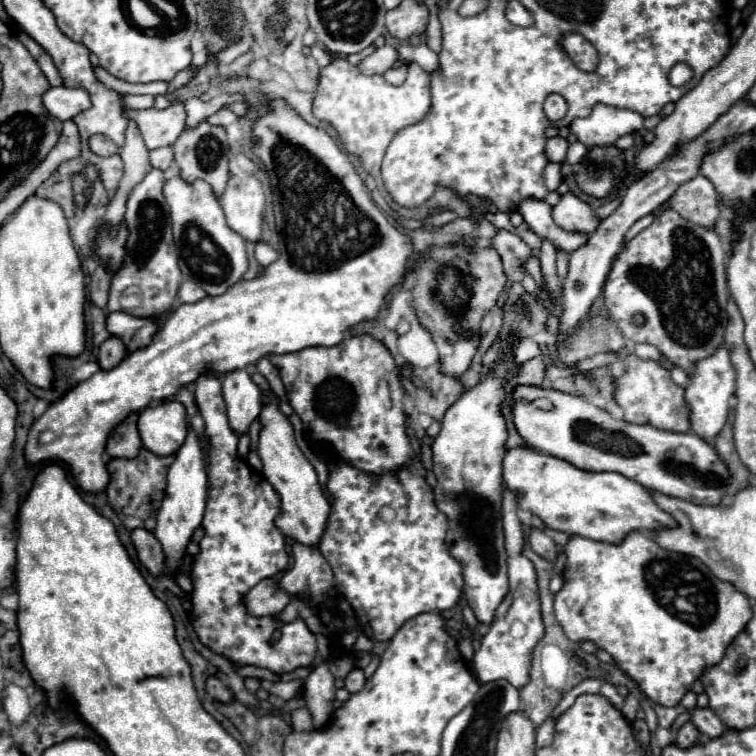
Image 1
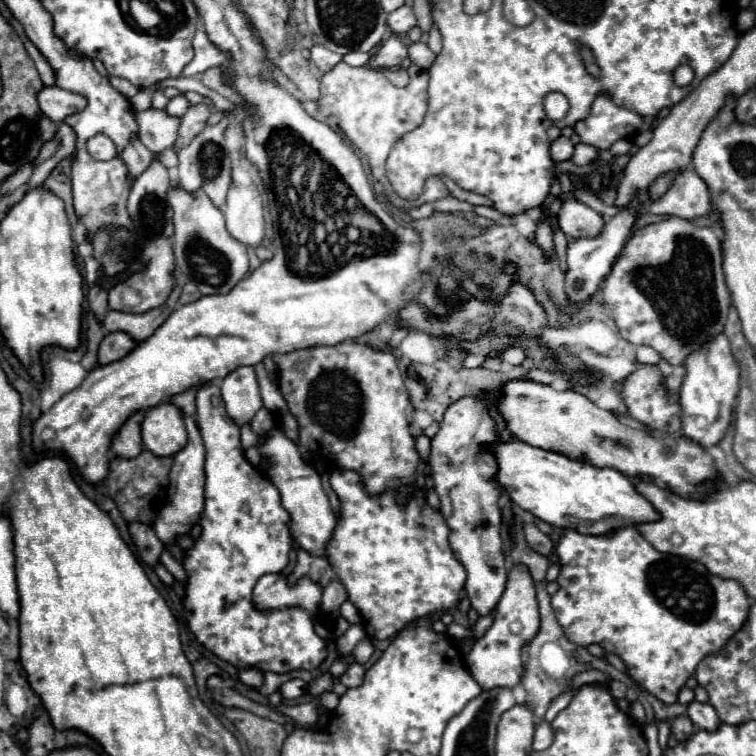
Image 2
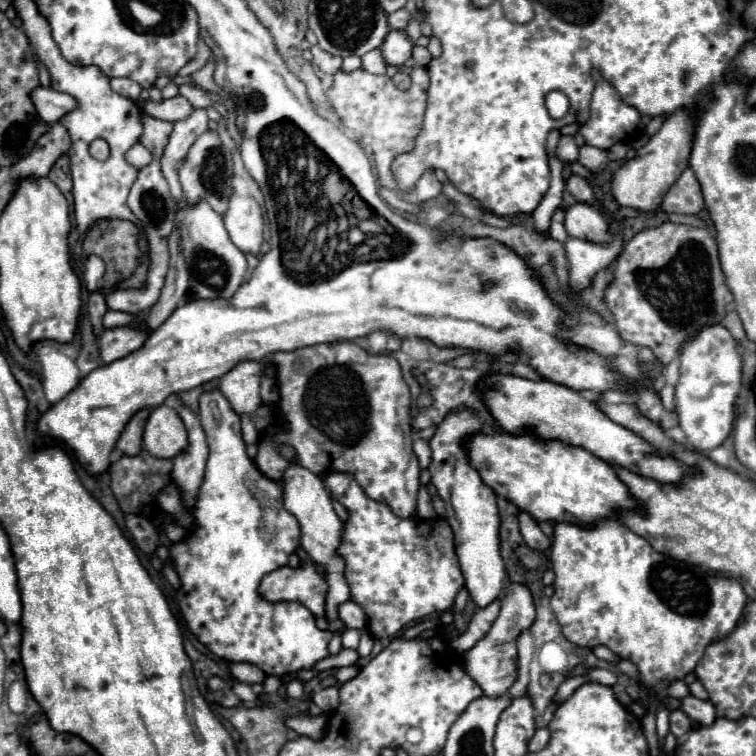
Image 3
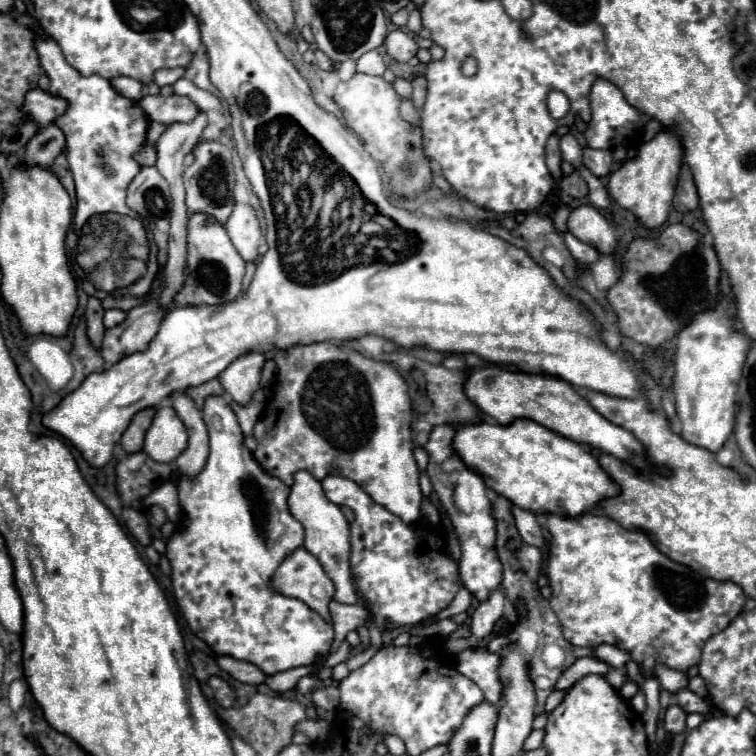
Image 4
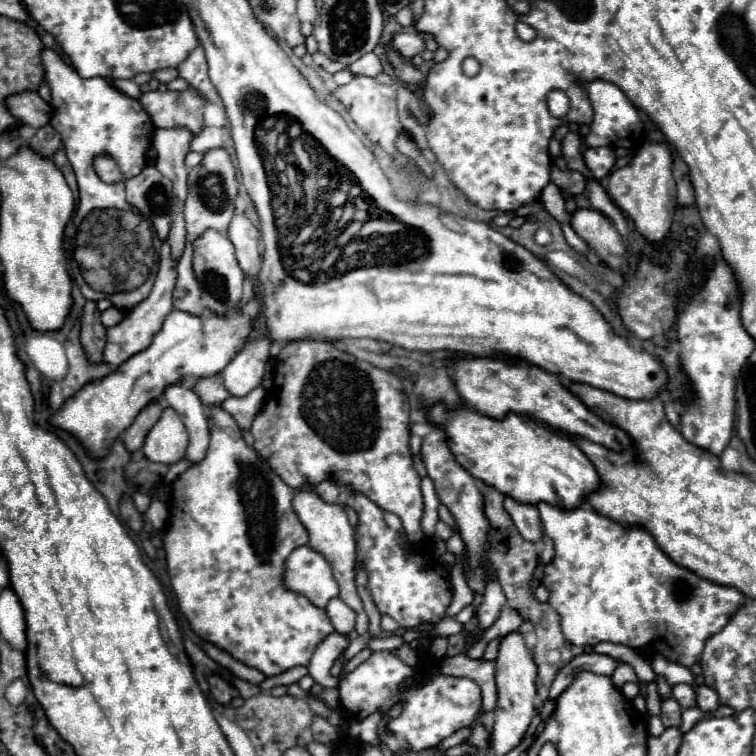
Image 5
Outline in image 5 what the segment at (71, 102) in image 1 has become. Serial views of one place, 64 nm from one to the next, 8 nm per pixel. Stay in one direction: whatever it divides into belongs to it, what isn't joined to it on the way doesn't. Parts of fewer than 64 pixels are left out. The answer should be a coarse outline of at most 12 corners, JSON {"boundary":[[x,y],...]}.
{"boundary":[[38,92],[8,96],[8,110],[32,128],[48,124],[52,104]]}

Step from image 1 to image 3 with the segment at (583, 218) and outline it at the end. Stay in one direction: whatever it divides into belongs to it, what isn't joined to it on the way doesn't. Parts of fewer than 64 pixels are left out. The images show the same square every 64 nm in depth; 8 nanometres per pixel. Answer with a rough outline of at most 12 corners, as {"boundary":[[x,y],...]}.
{"boundary":[[590,204],[570,206],[568,236],[594,244],[612,240],[610,224]]}

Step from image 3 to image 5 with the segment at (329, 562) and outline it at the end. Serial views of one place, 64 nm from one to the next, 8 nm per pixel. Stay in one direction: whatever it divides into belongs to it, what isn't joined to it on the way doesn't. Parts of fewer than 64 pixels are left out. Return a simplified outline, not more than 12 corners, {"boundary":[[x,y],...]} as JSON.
{"boundary":[[312,490],[294,494],[310,546],[332,564],[340,598],[356,612],[368,616],[356,588],[356,540],[342,504]]}

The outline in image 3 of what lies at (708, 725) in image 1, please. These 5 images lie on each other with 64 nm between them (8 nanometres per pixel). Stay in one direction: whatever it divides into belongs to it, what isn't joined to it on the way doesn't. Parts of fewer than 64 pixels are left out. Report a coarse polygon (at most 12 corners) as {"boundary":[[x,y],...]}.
{"boundary":[[692,694],[680,698],[680,708],[698,724],[712,724],[712,702]]}

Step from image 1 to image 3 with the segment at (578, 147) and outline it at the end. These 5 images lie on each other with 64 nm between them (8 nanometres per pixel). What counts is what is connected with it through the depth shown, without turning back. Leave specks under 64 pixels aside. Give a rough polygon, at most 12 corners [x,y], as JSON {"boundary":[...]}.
{"boundary":[[582,146],[578,162],[590,172],[608,166],[608,152]]}

